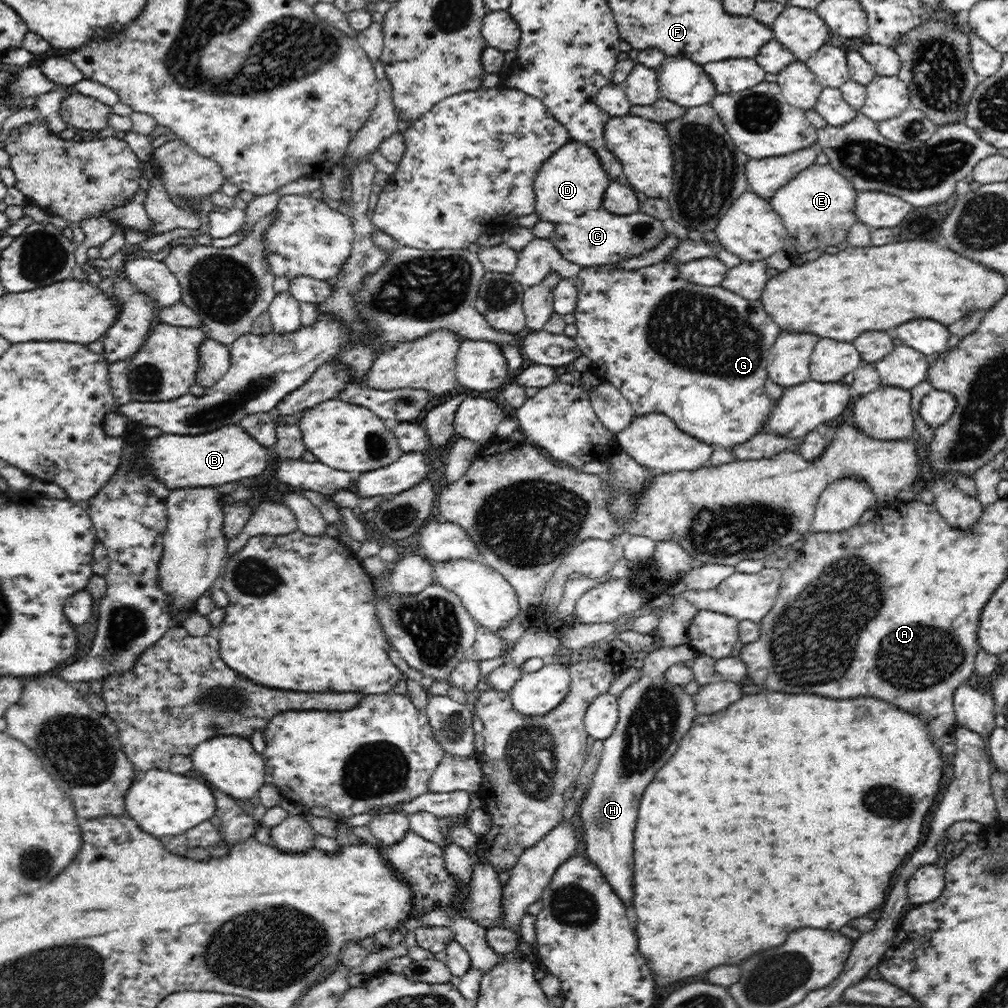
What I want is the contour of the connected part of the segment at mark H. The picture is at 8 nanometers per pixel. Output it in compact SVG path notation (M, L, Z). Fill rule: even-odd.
M689 645L678 647L663 646L648 654L640 668L640 678L629 685L618 699L618 720L614 732L603 740L604 750L597 765L593 779L586 790L586 800L580 802L580 818L582 823L582 840L586 844L585 855L604 873L606 880L612 885L616 896L624 900L624 904L632 906L632 844L634 844L634 824L638 816L638 804L642 792L654 778L654 774L670 760L676 752L680 738L688 732L694 718L698 716L693 696L686 692L684 686L668 683L664 673L676 663L695 659L699 654Z

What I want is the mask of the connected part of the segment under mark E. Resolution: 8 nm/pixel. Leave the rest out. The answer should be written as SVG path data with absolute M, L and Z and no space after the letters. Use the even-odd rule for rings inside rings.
M816 164L802 170L796 178L775 191L769 200L787 230L783 249L796 258L810 250L826 252L828 246L844 242L850 227L859 220L856 217L856 198L857 190L852 183L829 165Z

